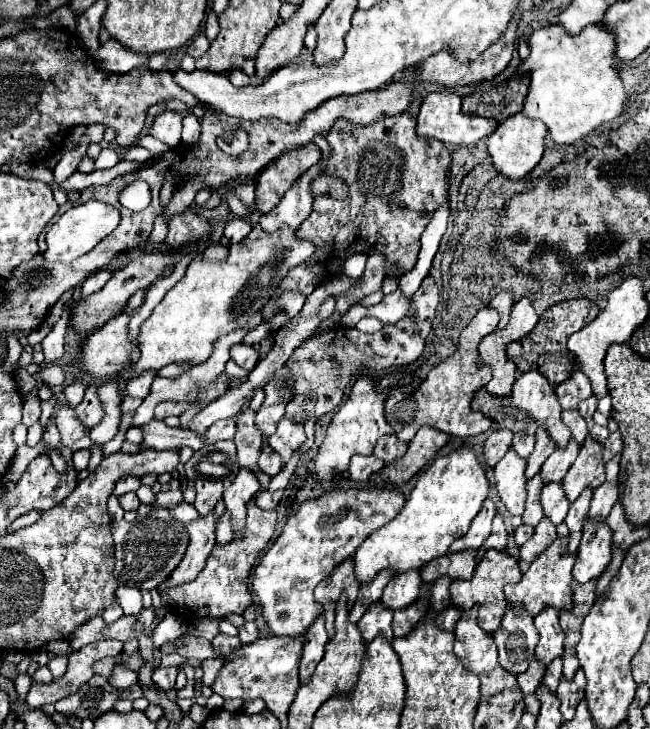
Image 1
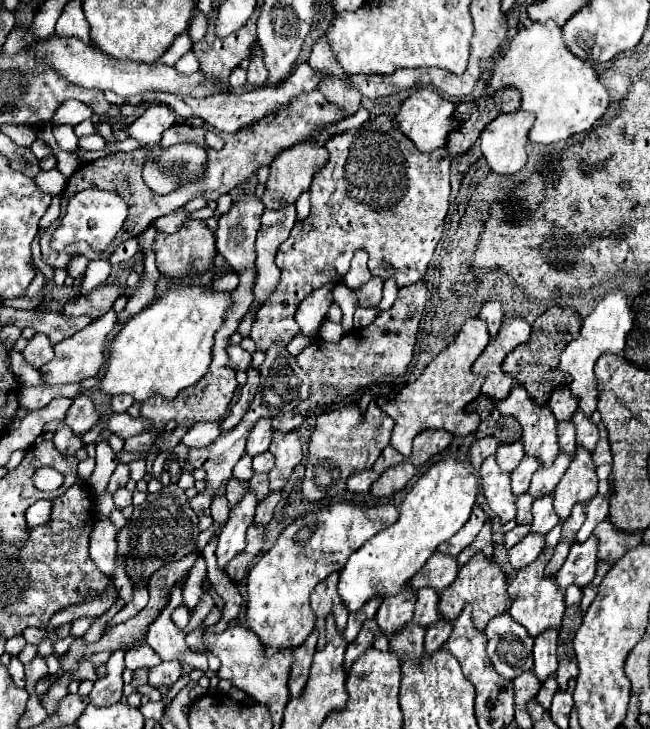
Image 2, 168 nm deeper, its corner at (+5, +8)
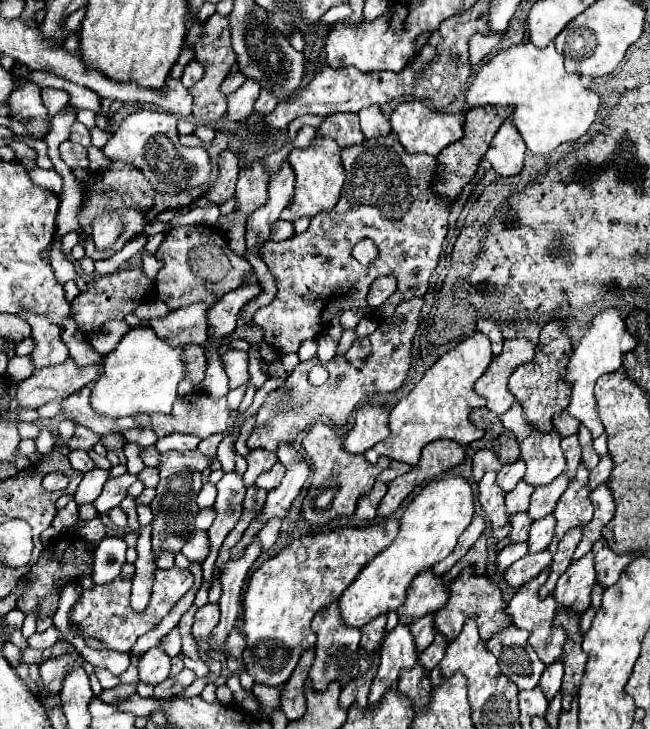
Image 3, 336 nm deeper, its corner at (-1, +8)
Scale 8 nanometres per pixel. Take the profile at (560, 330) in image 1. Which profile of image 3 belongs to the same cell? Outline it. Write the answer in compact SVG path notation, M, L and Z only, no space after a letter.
M554 318L540 332L534 360L518 366L514 370L514 374L510 376L508 388L520 400L520 404L524 408L524 418L530 424L534 424L536 428L540 428L542 432L548 432L552 428L552 416L562 412L570 404L572 386L566 384L566 380L564 380L570 356L572 356L572 342L568 336L566 322L560 318Z

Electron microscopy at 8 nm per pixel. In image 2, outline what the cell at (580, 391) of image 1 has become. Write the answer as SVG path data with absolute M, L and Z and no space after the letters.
M566 386L554 390L548 406L550 406L556 422L566 422L566 420L570 420L572 414L578 410L578 402L576 402L576 398L570 394L570 390L568 390Z

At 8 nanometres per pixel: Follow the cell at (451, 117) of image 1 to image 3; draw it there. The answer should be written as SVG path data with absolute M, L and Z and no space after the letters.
M410 100L410 102L402 102L390 118L392 130L398 134L400 144L416 154L416 152L426 152L430 156L438 156L442 148L446 148L448 144L456 142L462 138L464 130L462 130L462 122L464 122L464 114L446 114L440 110L432 110L428 106L424 106L422 100Z

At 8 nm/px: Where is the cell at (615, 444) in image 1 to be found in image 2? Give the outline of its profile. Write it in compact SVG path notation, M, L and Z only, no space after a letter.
M600 438L598 440L598 446L596 450L592 452L592 460L596 466L600 464L612 464L612 452L610 452L610 442L606 438Z

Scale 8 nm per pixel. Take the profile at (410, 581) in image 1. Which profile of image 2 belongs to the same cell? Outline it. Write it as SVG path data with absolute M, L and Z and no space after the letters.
M408 586L402 588L400 594L396 594L392 598L384 598L384 602L376 614L376 622L382 630L382 634L384 636L396 634L396 630L400 630L400 626L404 626L404 622L410 622L412 614L414 614L414 604L416 604L416 594Z

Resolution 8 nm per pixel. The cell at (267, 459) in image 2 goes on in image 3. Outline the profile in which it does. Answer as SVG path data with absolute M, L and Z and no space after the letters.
M276 462L268 472L260 474L258 480L256 480L256 486L258 488L264 488L264 490L272 490L278 486L278 482L284 478L284 466L280 462Z

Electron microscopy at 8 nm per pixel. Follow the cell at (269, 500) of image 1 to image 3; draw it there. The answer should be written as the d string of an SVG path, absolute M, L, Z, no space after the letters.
M272 518L270 522L266 522L266 526L258 532L258 538L262 542L262 550L270 550L270 546L276 542L276 536L278 536L278 530L280 530L280 518Z

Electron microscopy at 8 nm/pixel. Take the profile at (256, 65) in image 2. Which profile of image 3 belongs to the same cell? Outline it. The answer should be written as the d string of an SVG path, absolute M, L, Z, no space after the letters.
M246 78L246 82L242 84L242 88L238 88L234 94L228 96L228 112L226 118L232 122L240 122L244 120L250 112L254 112L254 102L260 96L260 82L256 82L254 78Z

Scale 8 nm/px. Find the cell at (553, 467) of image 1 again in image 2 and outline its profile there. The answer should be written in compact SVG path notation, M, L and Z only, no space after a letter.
M560 452L558 458L554 460L552 466L542 466L536 470L534 478L532 478L532 484L530 484L530 496L532 498L542 498L542 496L548 496L556 490L556 484L562 480L564 472L568 470L568 464L570 464L570 458L568 454Z

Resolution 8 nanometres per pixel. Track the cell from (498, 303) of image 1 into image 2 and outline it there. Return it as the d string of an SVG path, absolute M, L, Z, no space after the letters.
M486 302L478 314L486 324L488 324L488 330L490 330L490 336L496 338L498 334L498 328L502 324L502 308L500 308L500 302Z

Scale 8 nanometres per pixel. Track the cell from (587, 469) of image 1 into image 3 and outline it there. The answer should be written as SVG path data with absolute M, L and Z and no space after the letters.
M584 464L578 466L576 476L570 480L566 492L560 496L554 516L556 516L556 538L562 538L574 526L586 526L592 520L594 506L590 502L588 486L590 470Z

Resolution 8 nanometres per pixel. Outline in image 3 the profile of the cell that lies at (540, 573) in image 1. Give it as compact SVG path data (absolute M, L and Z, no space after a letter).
M546 566L538 576L534 576L530 582L526 582L524 586L520 586L518 592L514 594L514 598L510 600L508 608L506 608L506 612L512 616L512 624L530 632L530 638L528 638L530 640L530 646L536 650L538 658L544 664L552 664L552 662L560 660L562 646L566 642L566 632L562 632L560 626L554 626L554 616L558 612L556 598L552 594L548 598L544 598L544 600L538 596L538 590L548 580L548 574L550 574L550 566Z

